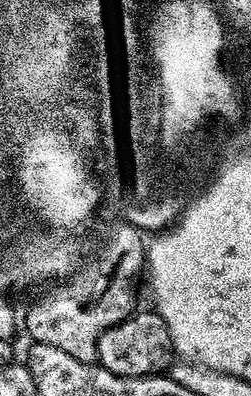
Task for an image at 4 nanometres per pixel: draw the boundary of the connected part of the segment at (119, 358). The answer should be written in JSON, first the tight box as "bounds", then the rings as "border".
{"bounds":[97,310,174,377],"border":[[[156,310],[137,311],[116,326],[106,328],[97,340],[97,363],[118,377],[144,377],[167,371],[174,360],[171,332]]]}

